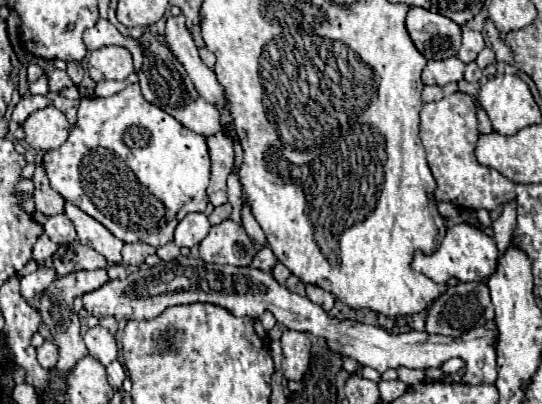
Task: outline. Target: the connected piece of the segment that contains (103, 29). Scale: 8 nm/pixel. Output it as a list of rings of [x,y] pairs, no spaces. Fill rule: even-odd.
[[[98,19],[98,23],[92,29],[84,31],[84,43],[88,47],[88,51],[96,51],[102,49],[106,45],[122,45],[126,47],[132,57],[134,57],[134,69],[138,71],[142,67],[142,49],[140,49],[140,41],[128,35],[122,35],[108,19]]]

